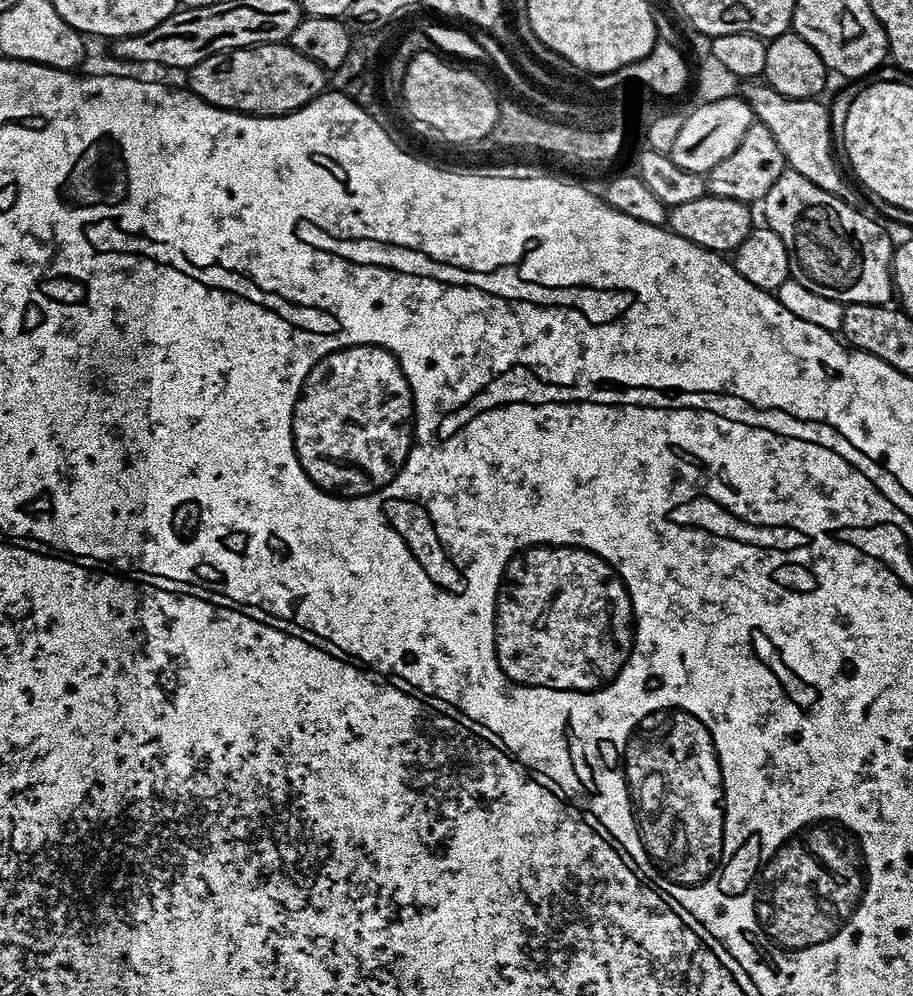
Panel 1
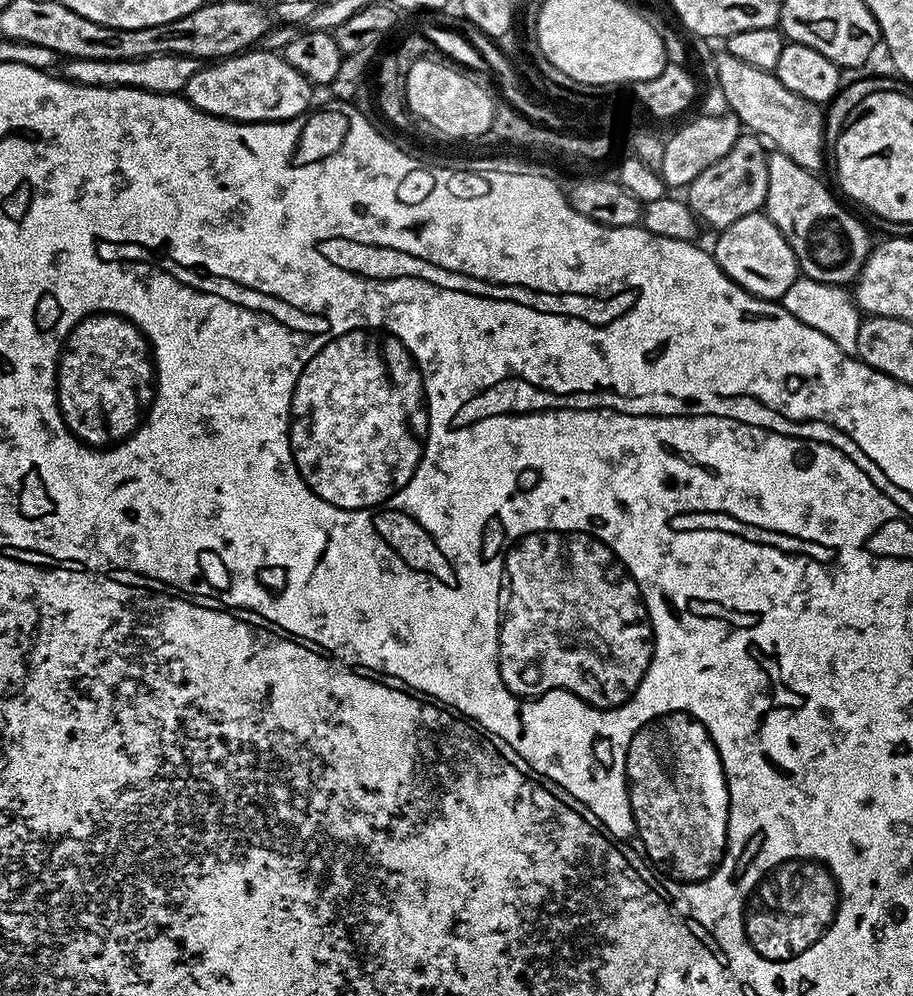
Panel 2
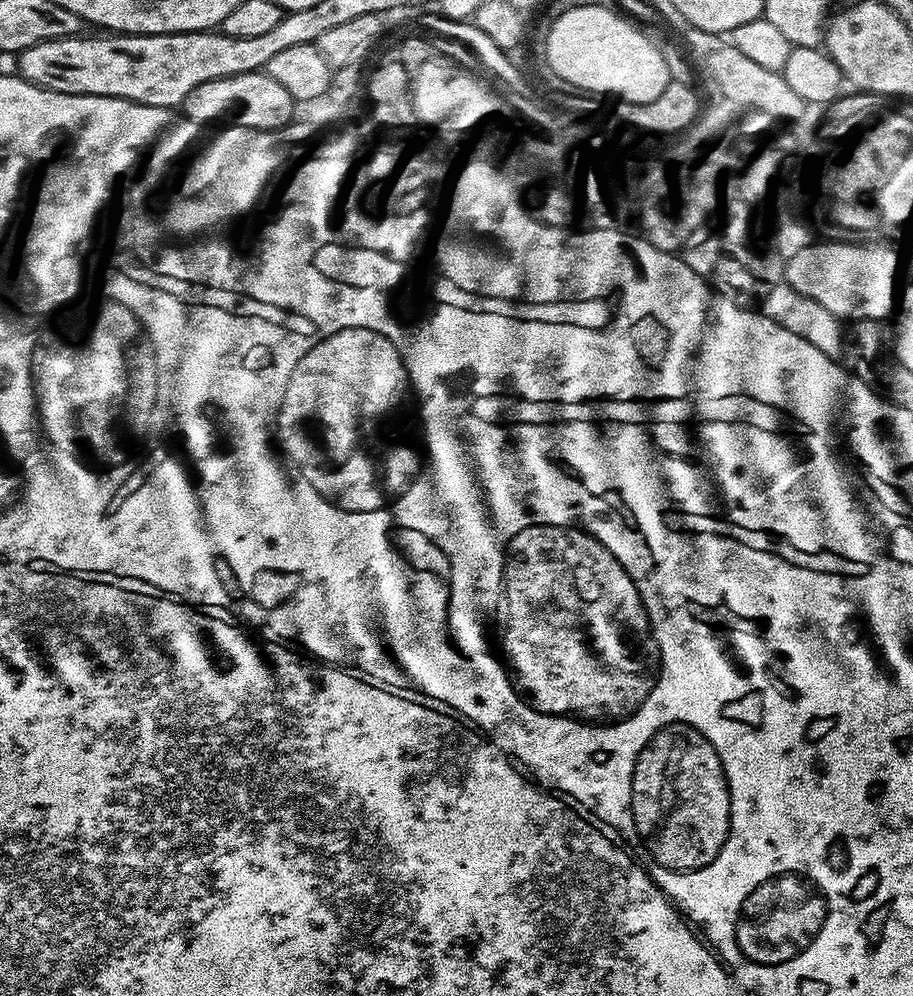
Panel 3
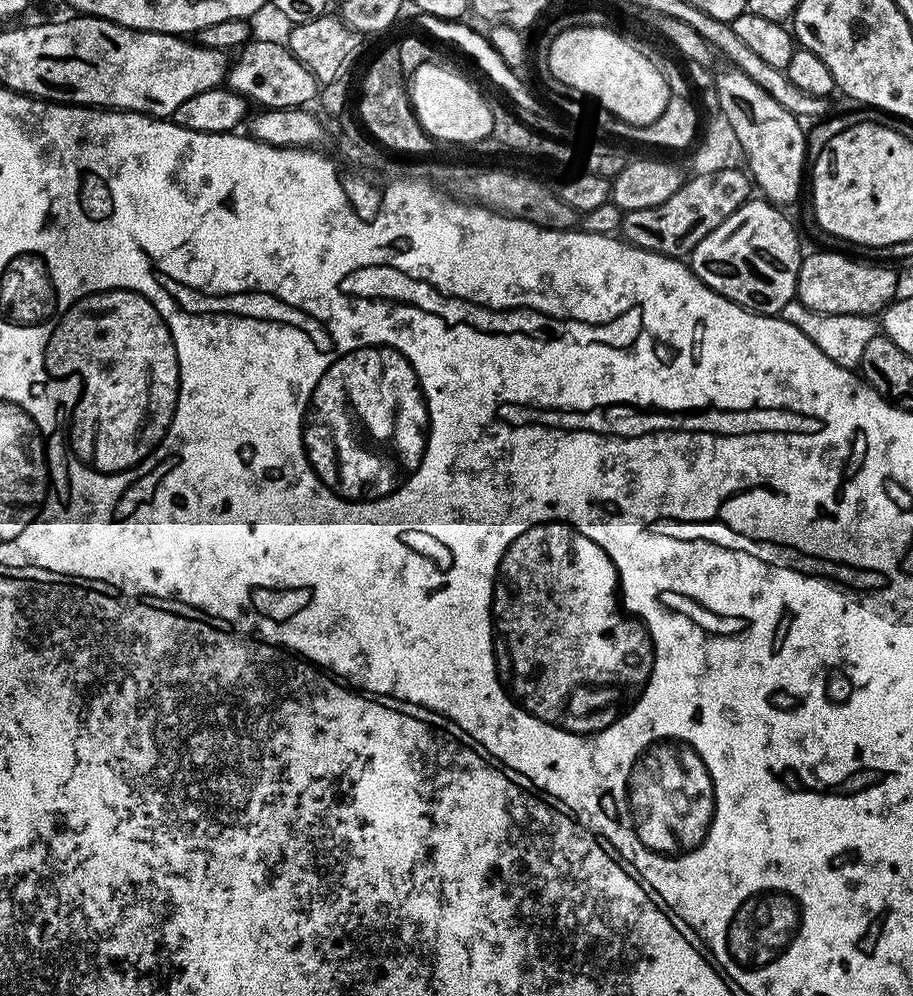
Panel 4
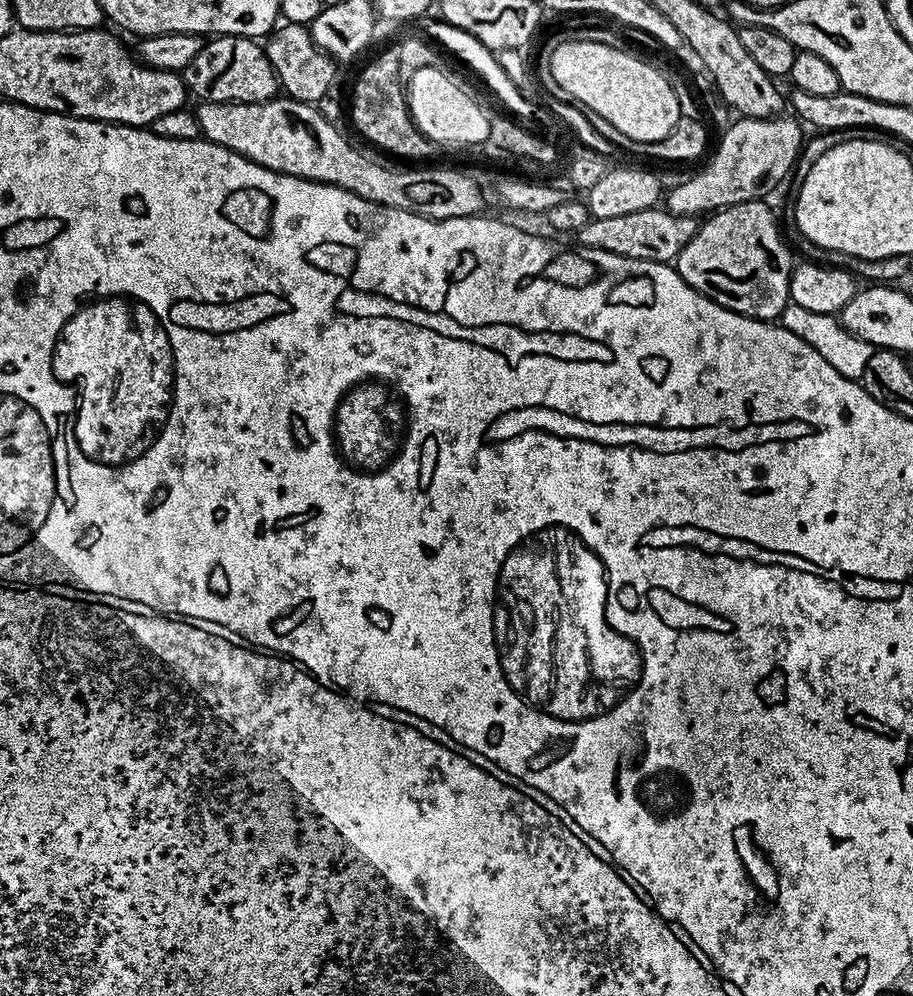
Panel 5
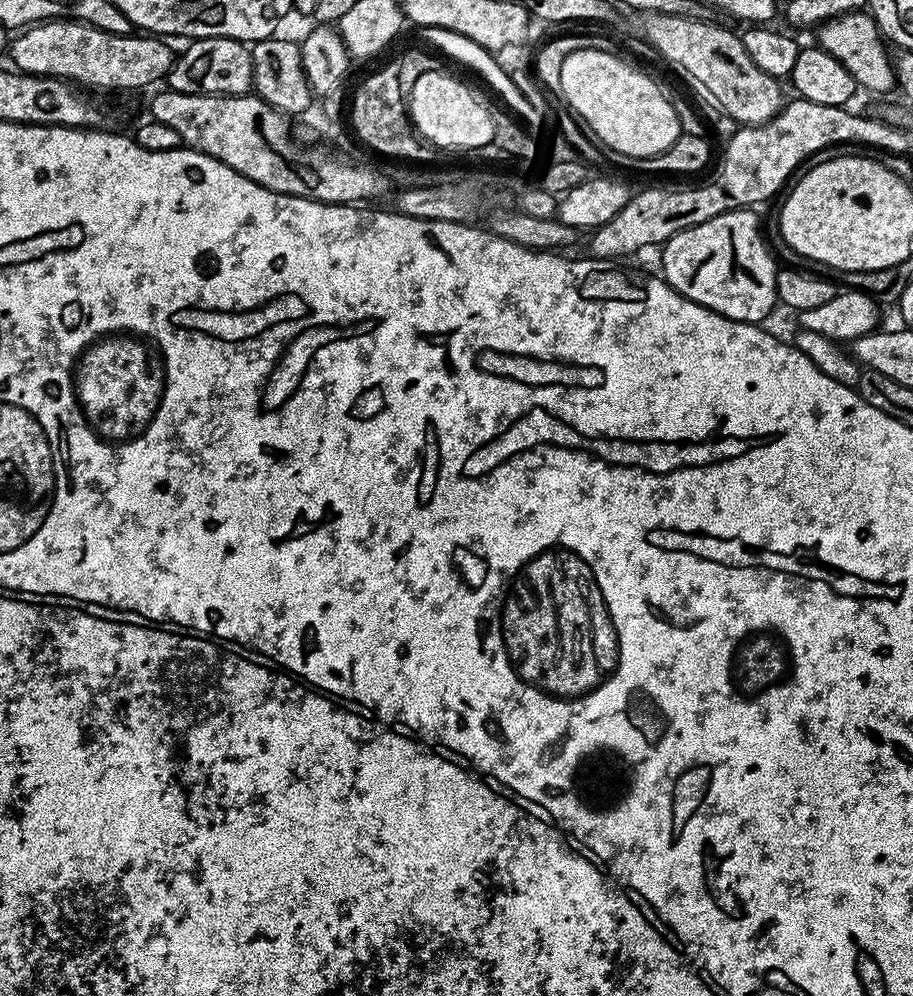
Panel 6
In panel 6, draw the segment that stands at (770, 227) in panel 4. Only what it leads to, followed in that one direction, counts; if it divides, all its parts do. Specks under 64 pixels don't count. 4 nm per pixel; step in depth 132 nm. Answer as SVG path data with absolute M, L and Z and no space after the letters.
M751 207L736 208L733 212L718 214L718 218L710 218L710 222L702 222L698 226L687 228L678 234L674 234L670 239L665 240L662 245L664 257L661 258L660 264L664 267L664 272L662 271L663 279L667 280L668 285L670 285L676 292L681 292L686 298L690 298L694 302L706 306L712 312L722 314L731 320L741 320L743 324L759 325L761 322L764 322L760 320L766 319L767 316L771 314L772 307L777 307L778 304L776 298L776 273L778 271L778 264L774 259L774 252L771 252L771 250L764 245L764 236L760 233L760 220L752 212L755 211L753 211Z

